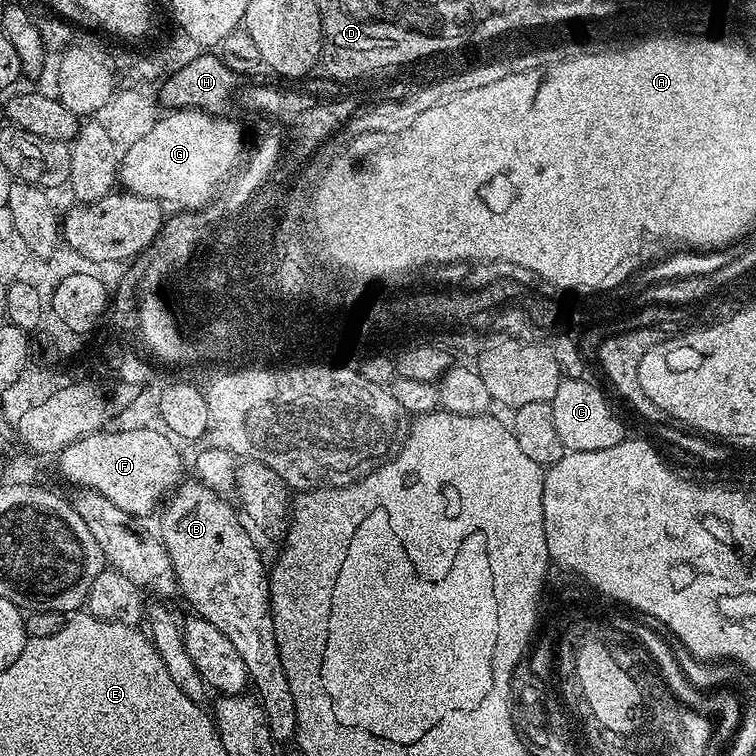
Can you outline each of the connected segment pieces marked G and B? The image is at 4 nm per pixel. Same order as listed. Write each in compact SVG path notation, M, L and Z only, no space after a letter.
M177 108L163 113L155 122L154 130L126 150L120 163L118 173L119 183L123 191L133 192L136 196L159 200L165 205L177 204L177 209L201 209L217 195L216 183L237 167L236 159L240 156L240 147L244 144L244 136L234 121L228 120L227 115L212 115L194 108Z
M199 478L191 479L185 479L177 484L175 492L163 501L162 511L159 513L161 516L158 539L169 552L170 562L173 563L174 574L177 576L179 595L181 597L184 595L185 602L192 607L191 611L195 615L210 622L210 626L218 626L218 630L222 630L222 634L230 638L234 650L238 650L238 658L246 662L251 687L253 689L256 687L254 692L259 704L264 707L272 738L293 737L296 730L294 694L290 694L290 682L286 678L286 670L282 666L282 658L274 634L272 595L268 589L269 573L266 571L266 564L264 568L264 560L260 557L255 542L252 541L253 533L246 527L237 509L233 505L232 509L220 497L223 495L217 489L211 488Z

